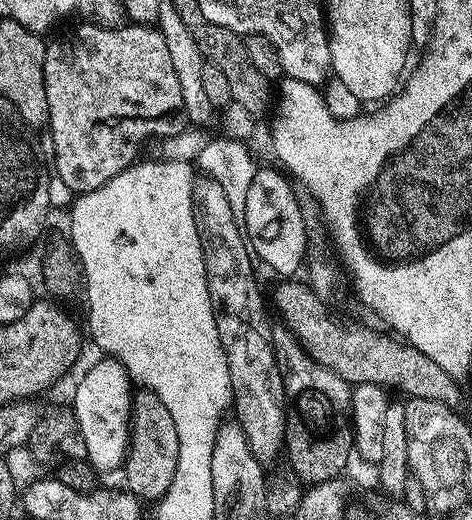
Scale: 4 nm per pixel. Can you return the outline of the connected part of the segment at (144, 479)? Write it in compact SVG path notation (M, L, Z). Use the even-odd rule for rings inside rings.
M144 388L138 392L130 402L129 444L121 473L127 476L126 488L133 496L140 502L154 503L169 491L169 483L173 483L173 475L177 475L177 426L155 393Z

